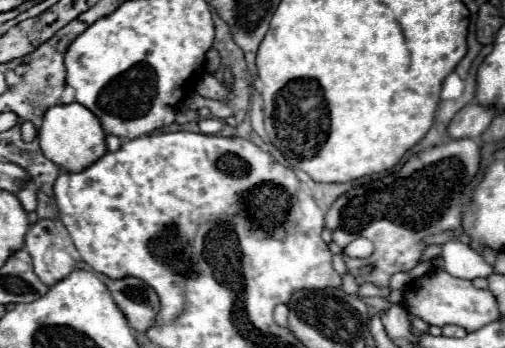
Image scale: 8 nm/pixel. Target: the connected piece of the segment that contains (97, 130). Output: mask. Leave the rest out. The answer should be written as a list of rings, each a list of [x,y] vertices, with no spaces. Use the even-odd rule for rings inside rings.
[[[77,103],[55,105],[47,109],[43,117],[43,127],[39,129],[39,145],[47,159],[69,173],[79,173],[87,169],[107,153],[105,131],[101,129],[101,123],[97,121],[97,117],[93,117],[93,113],[89,113],[89,109]]]

